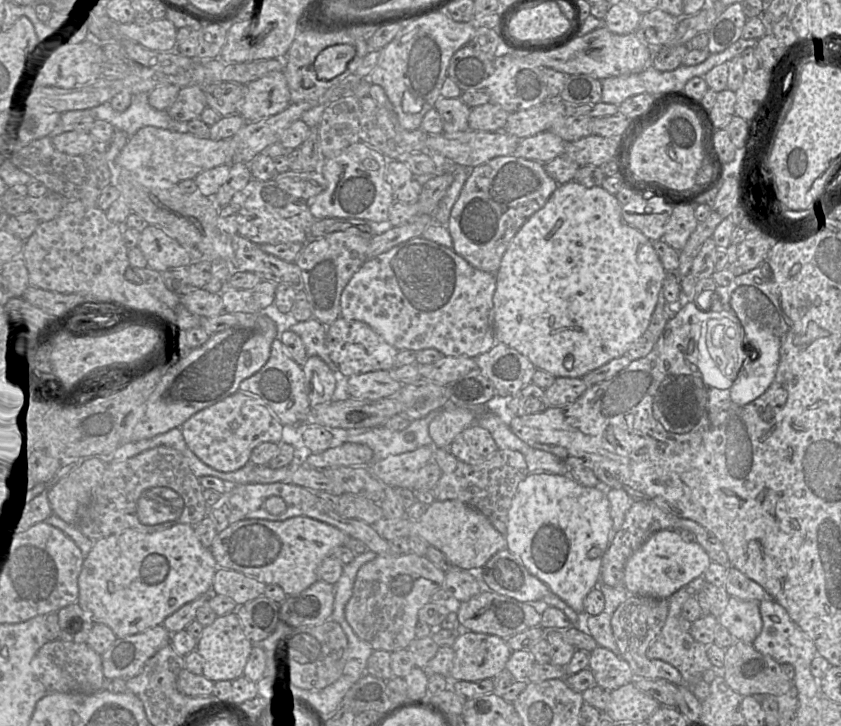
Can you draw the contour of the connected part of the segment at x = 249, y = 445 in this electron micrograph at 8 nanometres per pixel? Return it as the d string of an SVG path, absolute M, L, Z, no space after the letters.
M238 391L225 399L204 408L180 427L187 447L206 465L221 472L233 472L249 463L251 452L265 442L279 443L284 426L273 416L273 413L253 395Z

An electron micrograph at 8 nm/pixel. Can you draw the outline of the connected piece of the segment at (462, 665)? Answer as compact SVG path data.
M462 631L451 646L454 659L449 678L459 681L493 679L505 669L512 653L507 639Z

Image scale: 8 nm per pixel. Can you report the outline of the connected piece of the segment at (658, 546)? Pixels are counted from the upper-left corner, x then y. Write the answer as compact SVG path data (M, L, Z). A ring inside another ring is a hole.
M665 529L653 533L627 560L624 586L629 593L668 599L690 581L703 576L711 559L697 542L684 541L678 530Z

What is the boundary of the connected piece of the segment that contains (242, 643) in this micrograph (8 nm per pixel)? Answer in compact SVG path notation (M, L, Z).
M235 612L218 617L204 627L195 649L204 659L202 675L213 682L233 681L241 677L253 646L245 636Z

